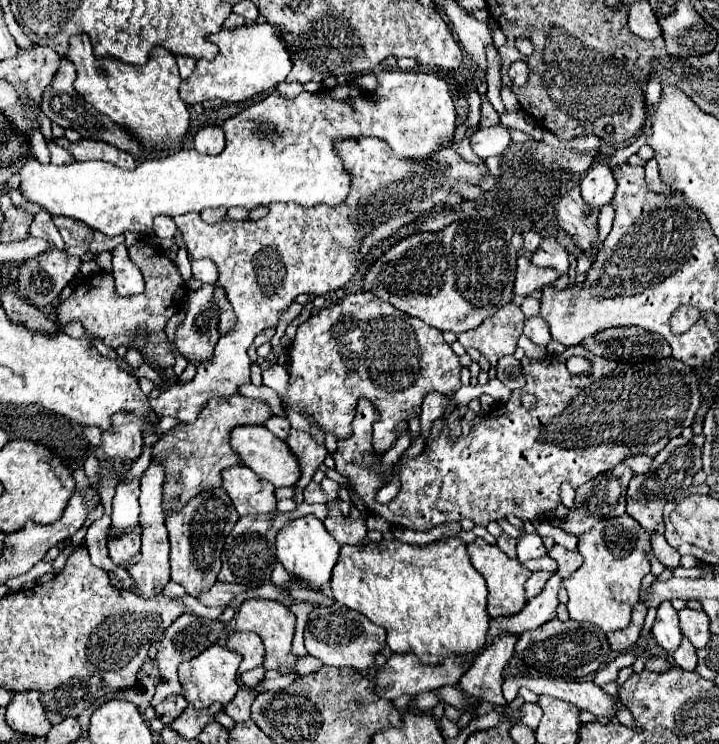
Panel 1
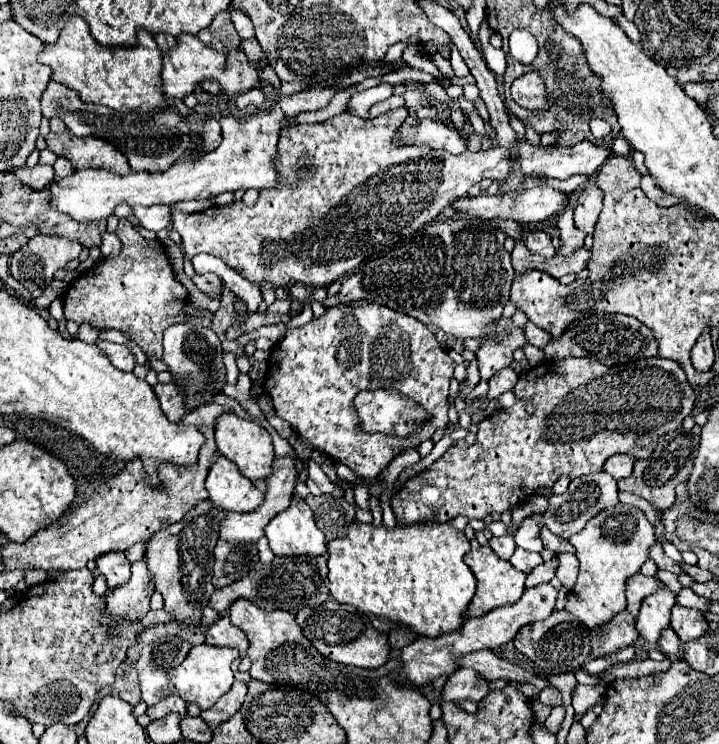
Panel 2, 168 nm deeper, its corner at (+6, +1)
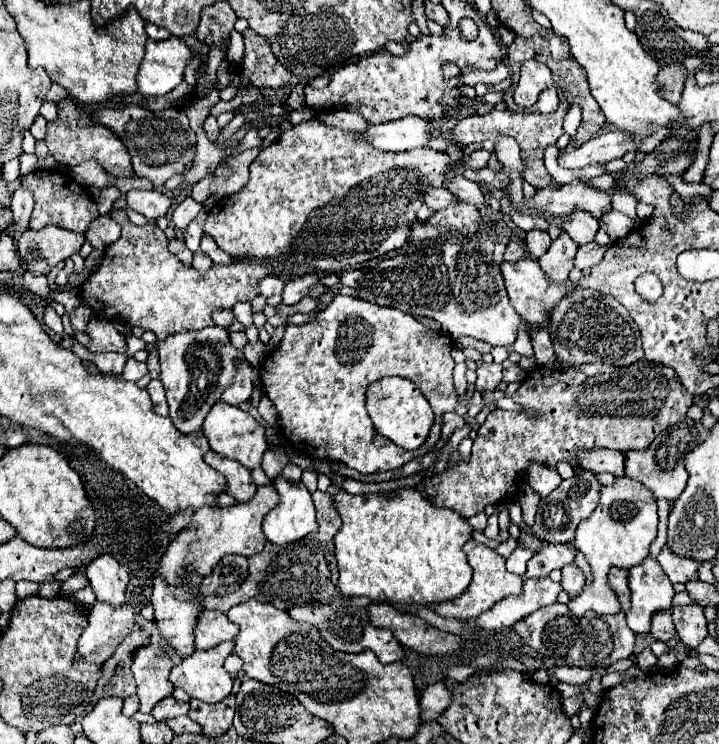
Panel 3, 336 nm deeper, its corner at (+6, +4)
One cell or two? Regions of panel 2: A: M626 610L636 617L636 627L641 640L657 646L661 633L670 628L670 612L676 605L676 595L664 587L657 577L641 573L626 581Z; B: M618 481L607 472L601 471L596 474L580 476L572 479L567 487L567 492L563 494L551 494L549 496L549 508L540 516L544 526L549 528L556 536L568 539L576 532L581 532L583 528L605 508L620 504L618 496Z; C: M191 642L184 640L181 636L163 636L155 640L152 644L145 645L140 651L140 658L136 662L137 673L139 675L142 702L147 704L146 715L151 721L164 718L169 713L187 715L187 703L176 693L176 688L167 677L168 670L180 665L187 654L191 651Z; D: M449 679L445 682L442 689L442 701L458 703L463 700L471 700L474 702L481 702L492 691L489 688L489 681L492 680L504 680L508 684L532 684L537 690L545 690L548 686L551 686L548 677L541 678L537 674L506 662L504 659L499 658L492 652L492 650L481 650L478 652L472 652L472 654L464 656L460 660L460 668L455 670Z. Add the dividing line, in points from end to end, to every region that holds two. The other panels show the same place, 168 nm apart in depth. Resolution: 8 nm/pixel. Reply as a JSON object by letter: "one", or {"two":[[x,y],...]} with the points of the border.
{"A":{"two":[[663,586],[661,589],[649,594],[642,601],[636,616]]},"B":"one","C":{"two":[[175,693],[170,693],[147,707]]},"D":{"two":[[460,667],[471,667],[488,681]]}}

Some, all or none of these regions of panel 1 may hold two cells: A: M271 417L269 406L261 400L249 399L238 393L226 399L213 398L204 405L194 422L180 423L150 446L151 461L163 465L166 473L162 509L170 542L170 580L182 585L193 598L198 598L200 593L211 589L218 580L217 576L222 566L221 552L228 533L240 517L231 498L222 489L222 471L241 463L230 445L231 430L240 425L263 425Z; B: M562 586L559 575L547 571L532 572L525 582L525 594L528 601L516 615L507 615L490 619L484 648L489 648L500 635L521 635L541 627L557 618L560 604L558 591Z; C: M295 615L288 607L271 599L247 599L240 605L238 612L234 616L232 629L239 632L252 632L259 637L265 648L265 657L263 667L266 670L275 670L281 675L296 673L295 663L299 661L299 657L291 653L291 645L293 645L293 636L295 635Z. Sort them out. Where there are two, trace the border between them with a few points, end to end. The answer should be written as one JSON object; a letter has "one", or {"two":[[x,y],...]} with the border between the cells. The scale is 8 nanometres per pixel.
{"A":{"two":[[221,486],[205,489],[192,497],[180,509],[169,512],[165,516]]},"B":{"two":[[552,574],[542,589],[528,600]]},"C":"one"}

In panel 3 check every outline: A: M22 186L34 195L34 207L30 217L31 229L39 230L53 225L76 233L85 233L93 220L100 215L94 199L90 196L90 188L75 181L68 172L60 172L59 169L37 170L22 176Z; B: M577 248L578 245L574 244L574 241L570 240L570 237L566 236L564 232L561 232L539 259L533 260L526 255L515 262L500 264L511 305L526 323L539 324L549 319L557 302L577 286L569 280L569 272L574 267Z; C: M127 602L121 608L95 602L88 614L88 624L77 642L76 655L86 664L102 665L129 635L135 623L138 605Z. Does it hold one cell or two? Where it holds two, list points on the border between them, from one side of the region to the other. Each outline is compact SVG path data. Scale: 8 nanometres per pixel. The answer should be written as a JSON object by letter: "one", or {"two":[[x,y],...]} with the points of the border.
{"A":"one","B":{"two":[[536,260],[544,276],[553,283],[563,283],[568,280]]},"C":"one"}

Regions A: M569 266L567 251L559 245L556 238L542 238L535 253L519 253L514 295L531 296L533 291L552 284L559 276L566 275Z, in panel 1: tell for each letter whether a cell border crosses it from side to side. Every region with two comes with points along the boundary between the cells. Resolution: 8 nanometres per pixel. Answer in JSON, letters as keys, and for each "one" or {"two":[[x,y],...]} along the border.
{"A":{"two":[[529,255],[530,260],[535,264],[551,267],[560,275]]}}

